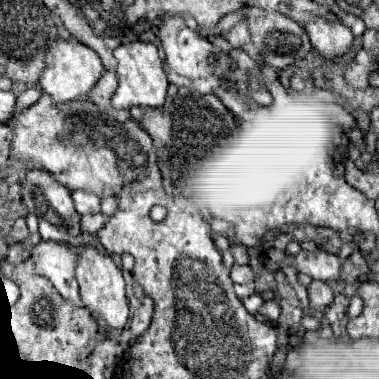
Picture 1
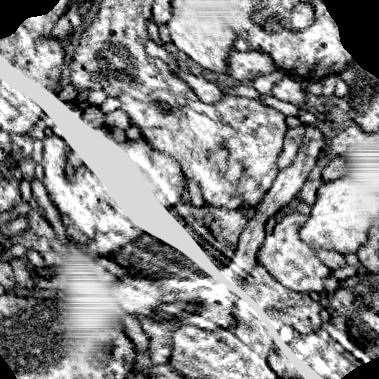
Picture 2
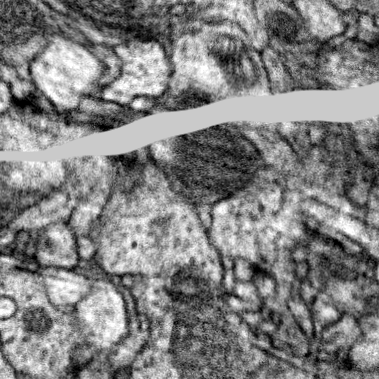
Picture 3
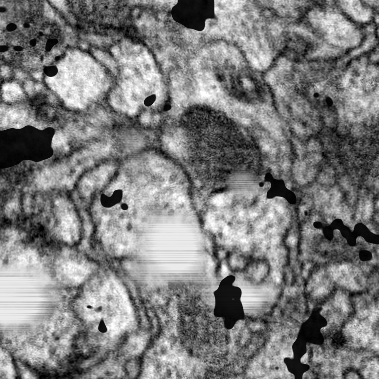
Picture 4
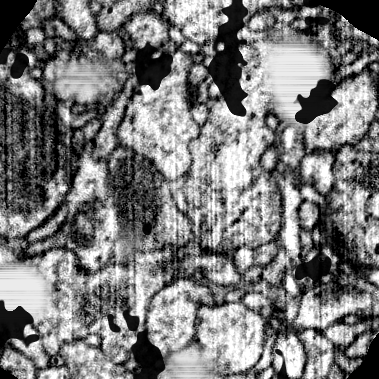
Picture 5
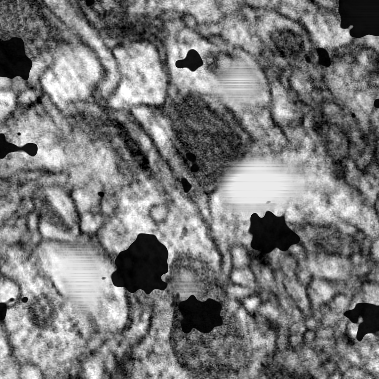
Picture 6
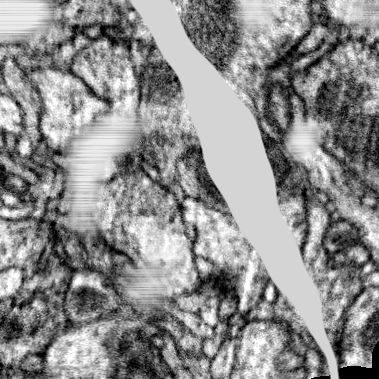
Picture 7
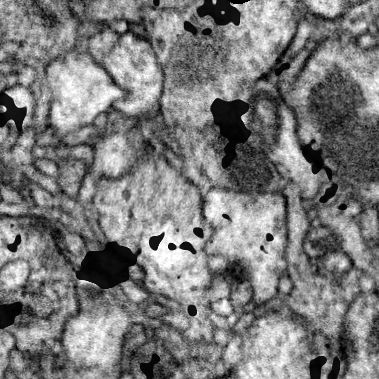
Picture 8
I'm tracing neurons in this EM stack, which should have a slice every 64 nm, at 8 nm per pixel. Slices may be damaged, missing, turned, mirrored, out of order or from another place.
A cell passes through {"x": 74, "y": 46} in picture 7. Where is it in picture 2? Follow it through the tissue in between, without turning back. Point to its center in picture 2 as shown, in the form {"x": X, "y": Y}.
{"x": 333, "y": 260}

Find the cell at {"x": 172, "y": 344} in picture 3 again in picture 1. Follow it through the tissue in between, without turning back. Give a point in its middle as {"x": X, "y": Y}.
{"x": 211, "y": 344}

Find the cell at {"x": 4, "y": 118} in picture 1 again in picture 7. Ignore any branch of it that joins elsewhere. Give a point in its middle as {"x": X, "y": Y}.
{"x": 7, "y": 115}

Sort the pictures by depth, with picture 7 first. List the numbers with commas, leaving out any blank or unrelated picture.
7, 8, 5, 2, 4, 3, 6, 1

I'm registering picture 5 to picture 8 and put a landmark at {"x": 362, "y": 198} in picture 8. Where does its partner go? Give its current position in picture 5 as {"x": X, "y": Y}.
{"x": 50, "y": 93}

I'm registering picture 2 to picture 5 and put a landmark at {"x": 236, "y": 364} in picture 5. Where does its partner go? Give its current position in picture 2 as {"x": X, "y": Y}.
{"x": 365, "y": 221}

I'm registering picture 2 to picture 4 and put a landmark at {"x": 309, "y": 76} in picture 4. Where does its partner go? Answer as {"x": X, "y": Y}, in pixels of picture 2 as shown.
{"x": 131, "y": 355}

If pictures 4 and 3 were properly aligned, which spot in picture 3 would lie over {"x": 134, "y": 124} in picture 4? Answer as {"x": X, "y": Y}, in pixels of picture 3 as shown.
{"x": 124, "y": 110}

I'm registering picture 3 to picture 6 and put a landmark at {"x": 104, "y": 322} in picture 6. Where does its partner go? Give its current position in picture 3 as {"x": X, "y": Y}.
{"x": 101, "y": 332}

